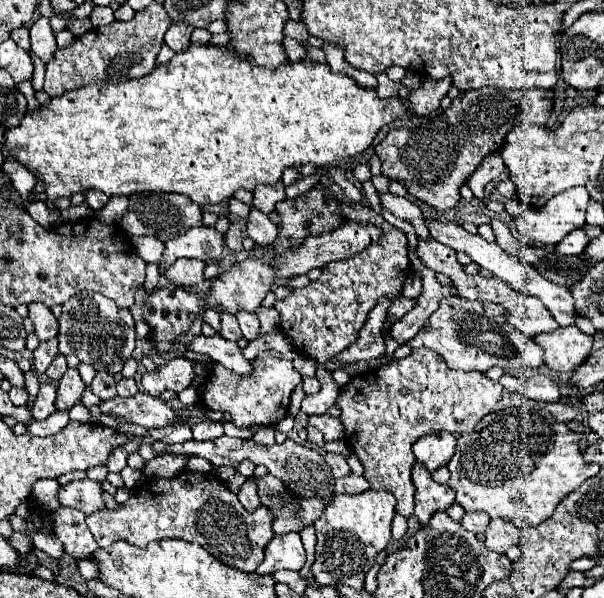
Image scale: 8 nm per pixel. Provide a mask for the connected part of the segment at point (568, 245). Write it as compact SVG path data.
M576 229L576 231L572 231L572 233L568 233L568 237L564 237L564 241L560 241L560 245L556 245L556 249L554 249L554 253L558 253L558 255L580 255L584 249L586 249L586 245L588 245L588 237L586 237L586 233L582 231L582 229Z

